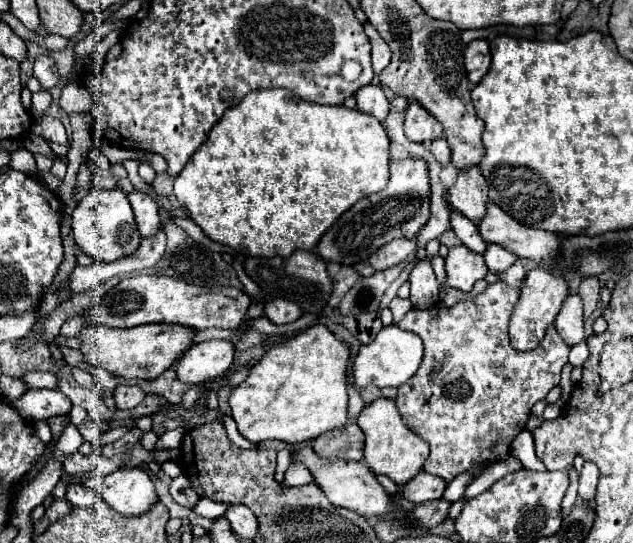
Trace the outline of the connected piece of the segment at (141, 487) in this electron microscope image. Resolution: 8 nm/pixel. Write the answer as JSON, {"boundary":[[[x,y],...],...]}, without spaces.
{"boundary":[[[121,468],[105,476],[97,494],[121,514],[143,514],[157,500],[153,482],[141,468]]]}

